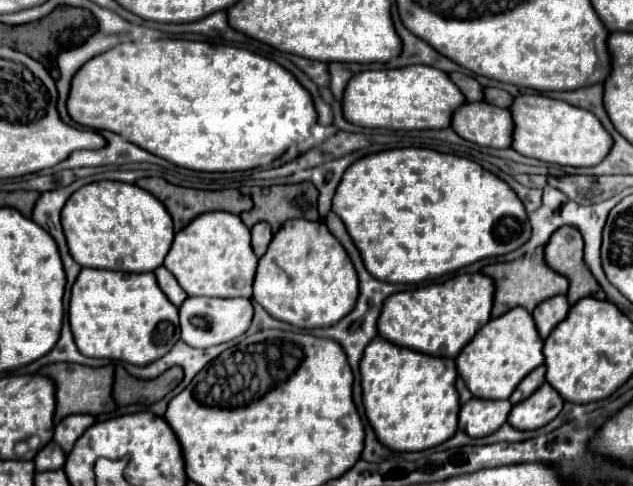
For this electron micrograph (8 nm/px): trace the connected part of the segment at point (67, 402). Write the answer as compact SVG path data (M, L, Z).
M48 364L40 370L40 374L50 376L56 382L56 414L54 422L60 422L70 414L104 414L114 412L116 402L112 398L112 382L114 382L114 366L90 368L82 364Z

